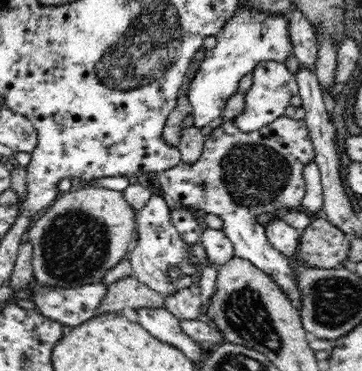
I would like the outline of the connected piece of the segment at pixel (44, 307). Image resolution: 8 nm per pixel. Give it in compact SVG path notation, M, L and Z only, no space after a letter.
M38 281L30 283L22 290L28 290L30 300L34 302L36 311L52 321L63 323L68 329L84 323L94 317L98 306L106 295L106 285L102 283L86 284L77 288L60 288L39 284Z

